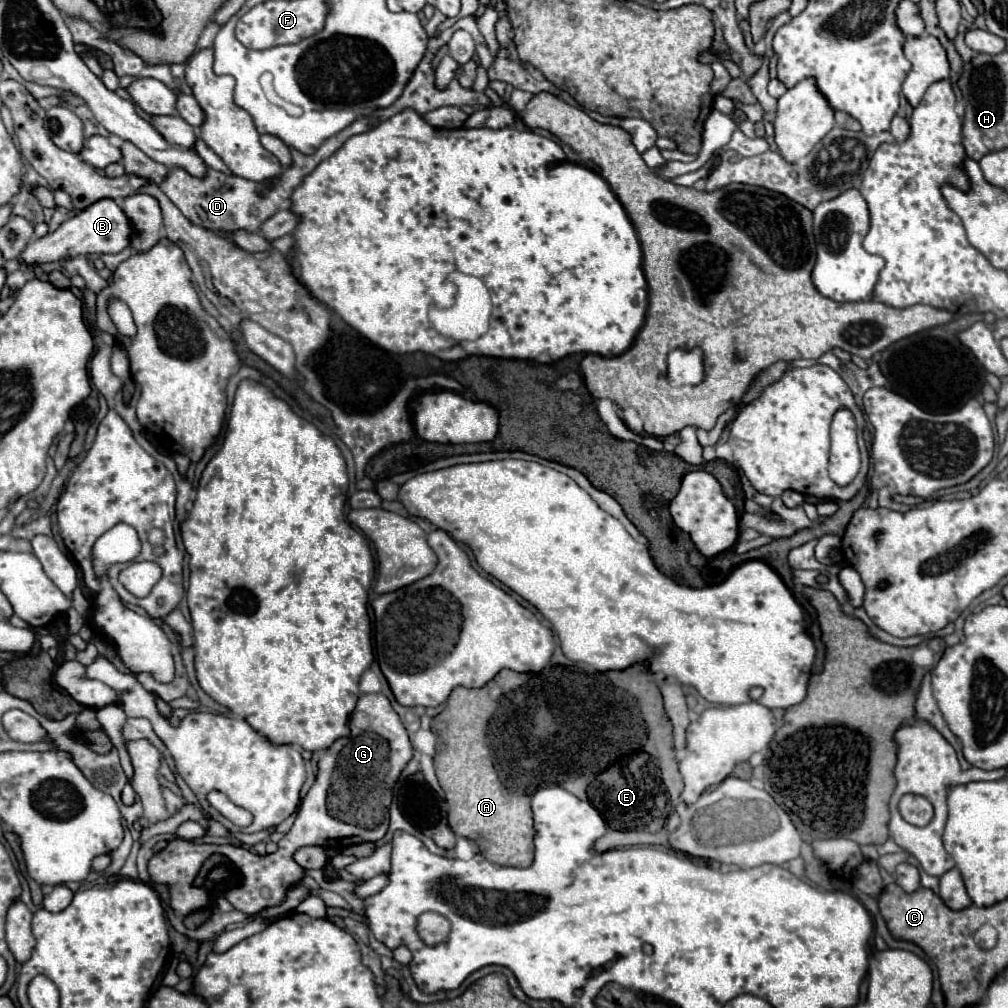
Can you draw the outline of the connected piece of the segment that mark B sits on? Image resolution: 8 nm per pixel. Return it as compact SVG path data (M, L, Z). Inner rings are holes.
M99 200L89 208L77 212L73 218L63 222L55 232L39 238L37 242L27 246L20 254L21 264L41 264L41 262L55 262L71 256L87 256L87 254L117 254L131 244L131 236L135 234L131 220L127 214L113 202L113 200Z

